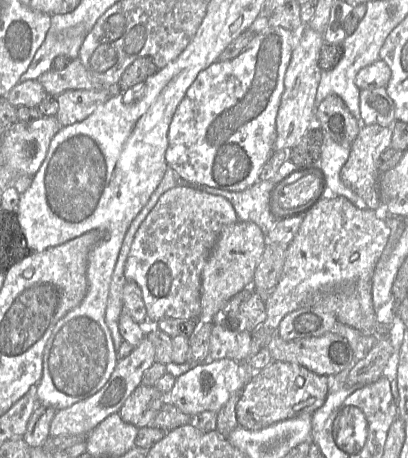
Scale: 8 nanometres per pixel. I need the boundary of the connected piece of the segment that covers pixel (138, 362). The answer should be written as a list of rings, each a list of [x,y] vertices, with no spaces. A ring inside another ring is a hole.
[[[145,336],[141,343],[133,348],[129,356],[118,360],[109,380],[99,391],[68,408],[57,410],[50,425],[50,435],[89,435],[108,416],[120,412],[128,397],[141,385],[145,371],[155,361],[155,347],[151,340]]]

